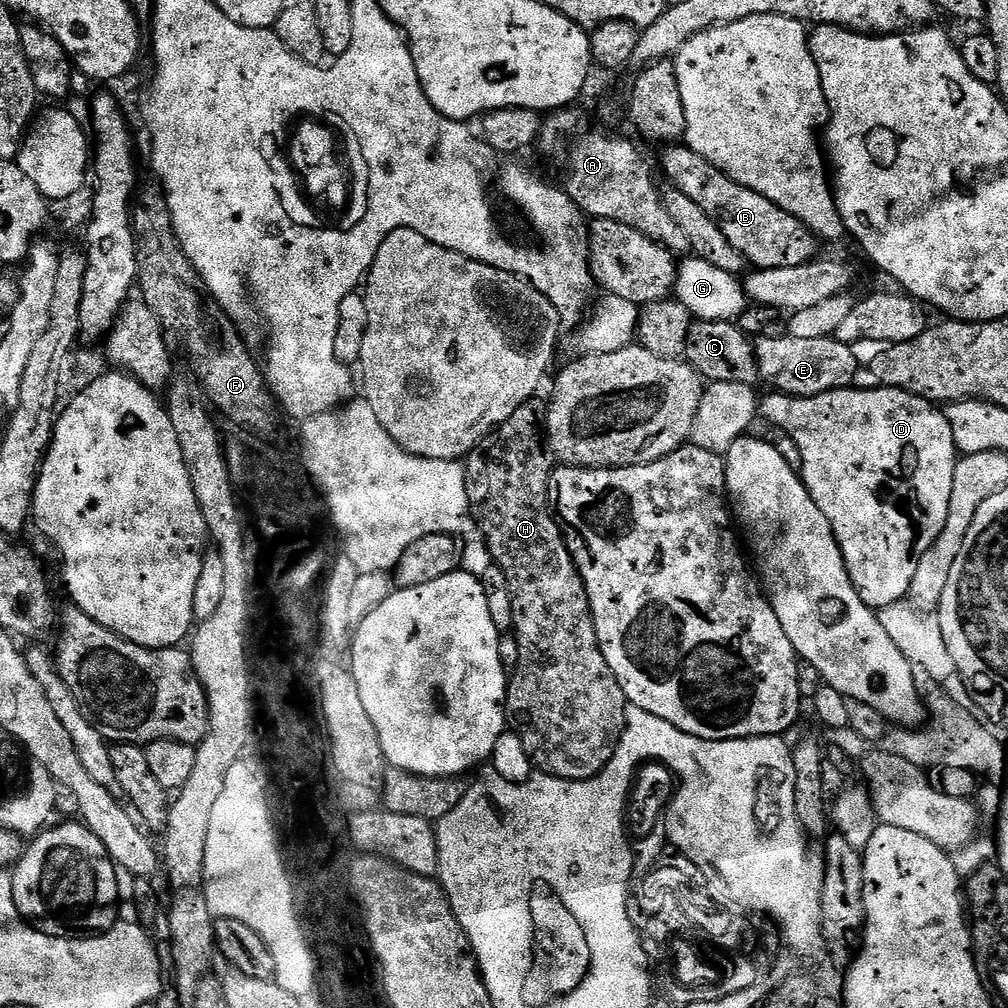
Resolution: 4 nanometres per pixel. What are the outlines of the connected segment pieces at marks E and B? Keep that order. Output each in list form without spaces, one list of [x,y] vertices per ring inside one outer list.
[[[764,334],[764,336],[759,341],[755,341],[755,350],[757,358],[757,366],[760,370],[759,379],[765,384],[773,384],[771,387],[775,391],[783,392],[786,396],[817,396],[818,394],[826,394],[827,392],[833,392],[839,388],[851,388],[853,387],[854,381],[852,380],[856,376],[856,352],[857,349],[851,344],[843,344],[842,341],[836,339],[835,336],[827,336],[826,338],[794,338],[793,336],[787,334],[781,334],[781,336],[768,336],[772,334]]]
[[[668,146],[663,152],[664,157],[661,158],[660,164],[668,175],[667,183],[682,190],[686,198],[698,202],[698,206],[702,206],[702,210],[706,210],[706,214],[716,220],[722,234],[726,234],[730,244],[742,253],[753,269],[802,266],[817,259],[816,233],[811,232],[798,218],[770,202],[770,198],[734,182],[706,158],[699,156],[693,148]]]

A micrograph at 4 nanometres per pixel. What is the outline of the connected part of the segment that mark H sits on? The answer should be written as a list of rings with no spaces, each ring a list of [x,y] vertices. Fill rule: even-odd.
[[[540,398],[530,399],[522,406],[518,406],[518,410],[514,410],[514,414],[510,414],[510,418],[505,424],[500,425],[475,450],[468,453],[464,477],[466,478],[470,515],[475,520],[476,527],[490,550],[495,567],[504,571],[504,576],[508,579],[508,588],[512,591],[512,628],[516,631],[513,633],[518,642],[518,658],[514,661],[513,668],[516,669],[513,672],[511,669],[510,679],[506,684],[507,727],[520,737],[526,754],[543,775],[556,776],[559,780],[589,780],[597,776],[598,773],[603,772],[604,767],[614,758],[616,748],[620,744],[620,738],[624,735],[626,701],[622,686],[618,686],[618,678],[614,678],[610,666],[606,666],[606,658],[602,658],[602,650],[598,646],[598,638],[594,630],[586,586],[583,578],[580,577],[579,570],[576,568],[574,558],[570,554],[568,544],[564,541],[564,533],[560,531],[560,525],[557,517],[554,515],[553,501],[548,495],[550,482],[552,481],[554,460],[548,449],[547,422],[548,404],[545,401],[540,401]]]

